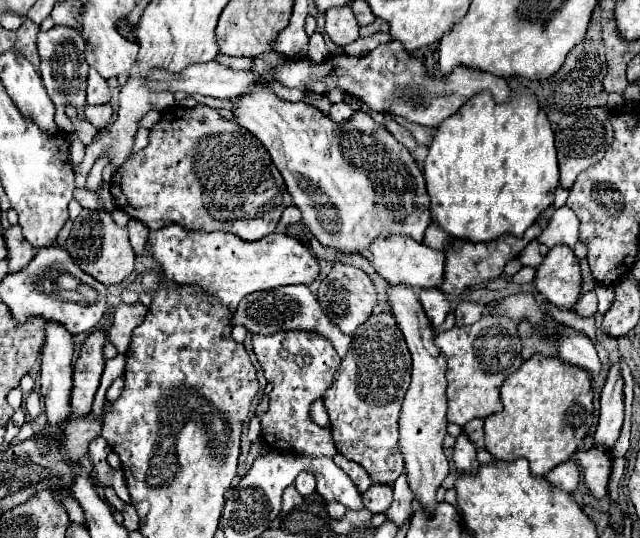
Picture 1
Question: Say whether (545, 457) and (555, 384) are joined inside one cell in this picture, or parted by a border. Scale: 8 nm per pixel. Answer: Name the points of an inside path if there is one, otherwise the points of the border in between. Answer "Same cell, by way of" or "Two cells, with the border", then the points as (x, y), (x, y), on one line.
Same cell, by way of (541, 448), (553, 444)

